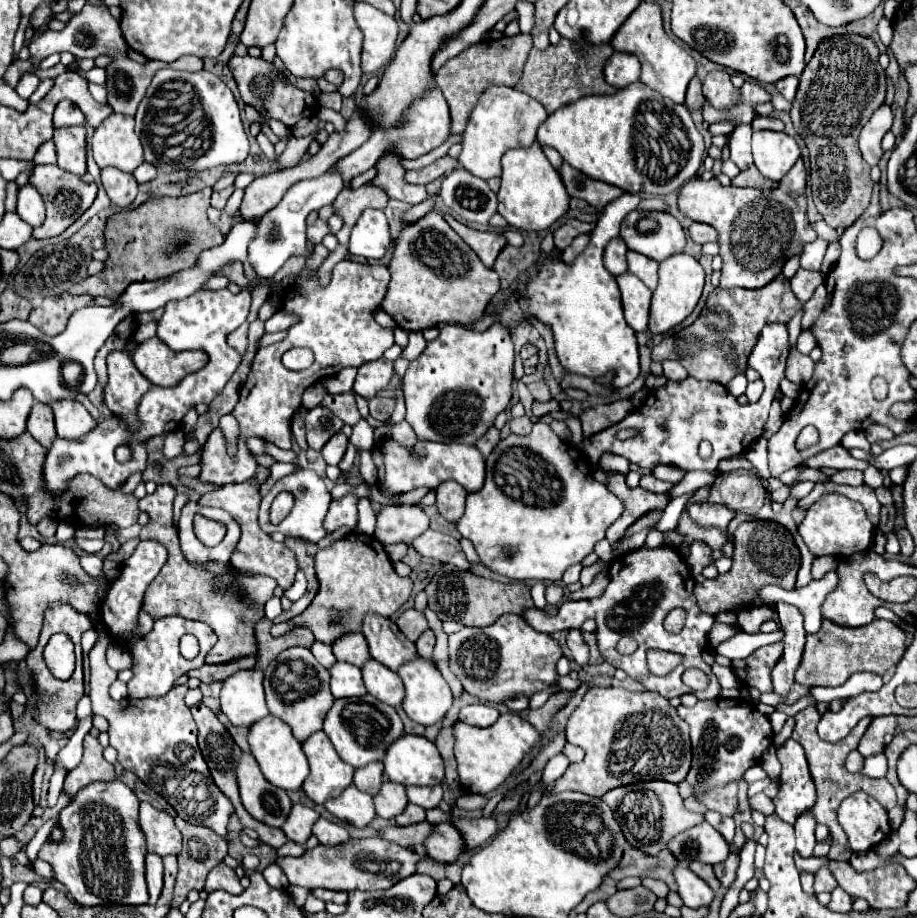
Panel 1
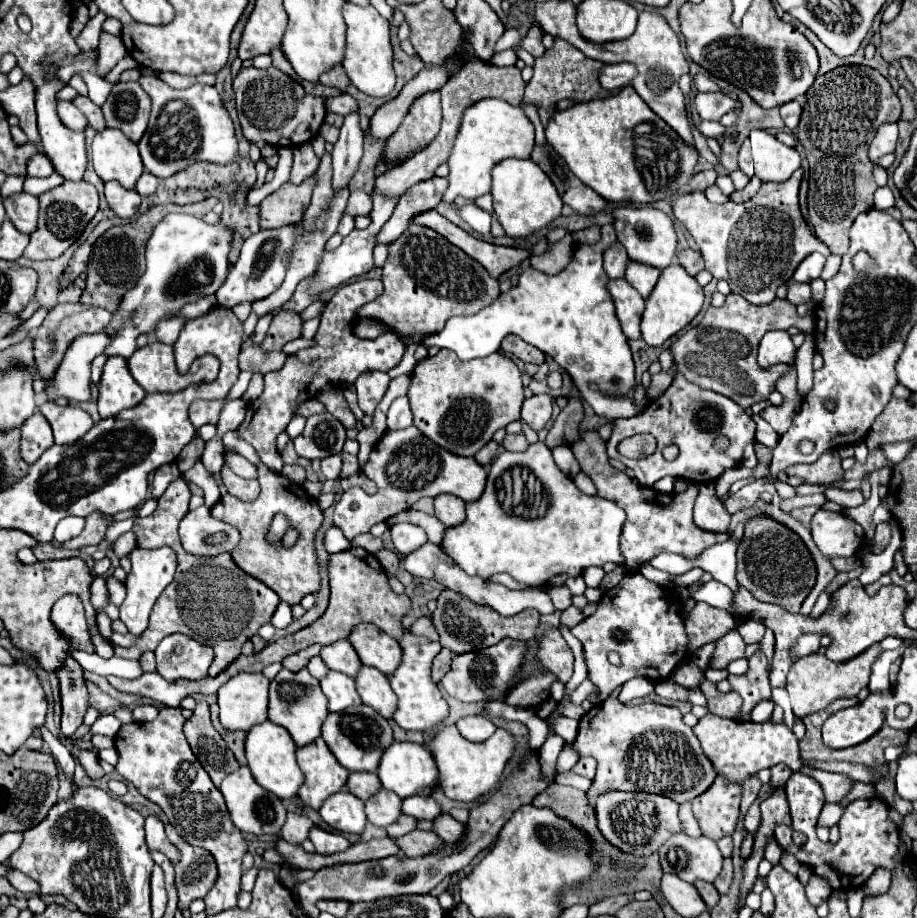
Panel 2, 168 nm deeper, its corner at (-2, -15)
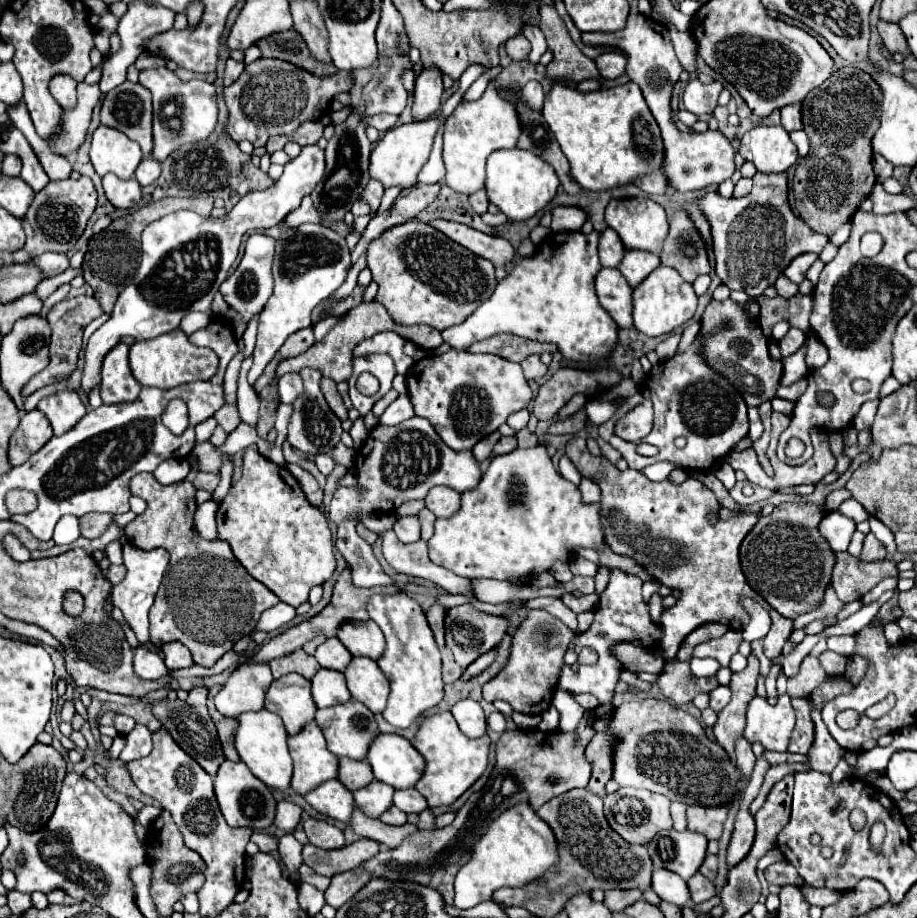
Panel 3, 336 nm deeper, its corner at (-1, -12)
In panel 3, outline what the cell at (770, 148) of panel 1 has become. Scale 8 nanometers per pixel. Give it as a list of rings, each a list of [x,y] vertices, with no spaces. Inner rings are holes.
[[[782,125],[754,127],[749,131],[750,153],[740,153],[762,173],[782,173],[798,161],[796,145]]]

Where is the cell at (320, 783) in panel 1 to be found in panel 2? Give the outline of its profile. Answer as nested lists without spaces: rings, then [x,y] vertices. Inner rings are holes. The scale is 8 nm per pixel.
[[[323,738],[297,748],[297,764],[305,774],[299,798],[313,810],[319,810],[329,796],[341,792],[347,784],[349,770],[337,762]]]

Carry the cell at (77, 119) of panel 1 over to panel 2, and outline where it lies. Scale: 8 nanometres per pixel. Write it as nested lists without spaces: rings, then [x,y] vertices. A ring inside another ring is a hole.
[[[57,102],[57,114],[61,118],[61,122],[67,126],[67,128],[73,128],[75,132],[83,132],[89,124],[85,120],[85,114],[79,112],[73,104],[69,102]]]

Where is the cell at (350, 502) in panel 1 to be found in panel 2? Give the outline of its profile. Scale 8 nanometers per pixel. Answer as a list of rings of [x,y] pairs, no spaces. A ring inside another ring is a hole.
[[[415,426],[395,432],[387,430],[383,438],[373,446],[367,468],[363,472],[365,476],[375,480],[377,494],[367,496],[361,488],[351,488],[343,492],[335,504],[333,522],[343,530],[347,540],[353,540],[355,536],[369,532],[373,524],[383,522],[397,512],[409,510],[411,504],[423,496],[435,498],[439,494],[453,494],[465,502],[479,500],[487,480],[485,468],[477,464],[475,458],[465,458],[447,452],[445,448],[425,438]]]

